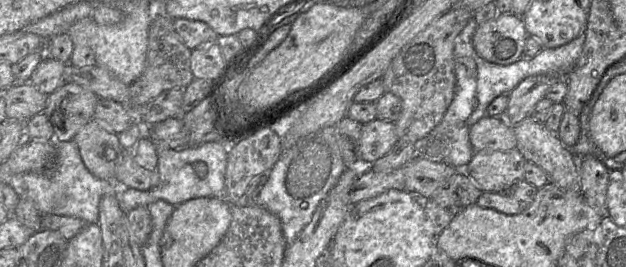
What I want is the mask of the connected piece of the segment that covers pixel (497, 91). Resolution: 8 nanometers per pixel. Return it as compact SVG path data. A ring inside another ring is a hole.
M472 16L455 39L453 57L456 82L451 104L441 122L431 133L423 140L415 143L416 156L445 162L455 167L457 171L463 171L475 154L470 142L469 131L477 121L486 116L487 107L493 99L502 94L509 94L521 81L531 76L545 74L564 74L567 76L576 65L586 39L586 32L584 31L563 46L542 49L532 59L520 59L515 63L501 66L482 59L475 52L472 38L476 28L477 23Z

